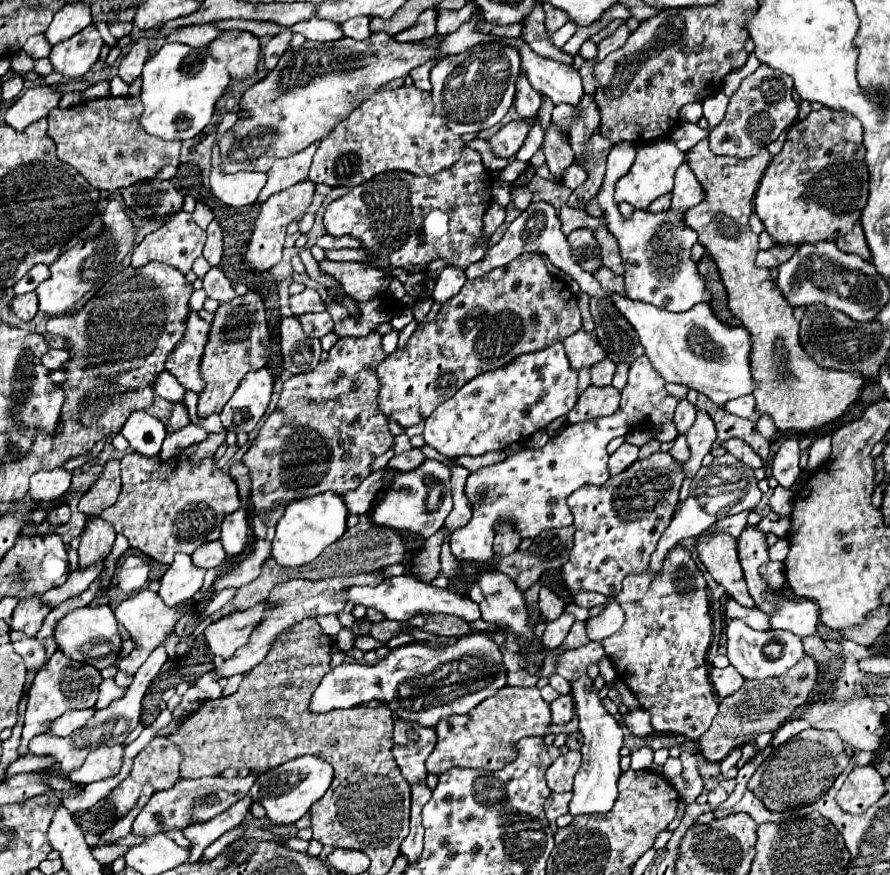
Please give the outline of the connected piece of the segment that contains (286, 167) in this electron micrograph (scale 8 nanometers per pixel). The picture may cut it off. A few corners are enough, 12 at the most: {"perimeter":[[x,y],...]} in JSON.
{"perimeter":[[311,145],[267,171],[259,203],[307,179]]}

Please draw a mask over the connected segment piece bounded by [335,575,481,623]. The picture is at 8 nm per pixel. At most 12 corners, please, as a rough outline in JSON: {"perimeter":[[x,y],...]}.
{"perimeter":[[413,575],[337,591],[385,619],[445,613],[475,621],[479,604]]}

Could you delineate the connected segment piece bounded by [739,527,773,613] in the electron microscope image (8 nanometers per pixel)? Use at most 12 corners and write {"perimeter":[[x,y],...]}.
{"perimeter":[[747,527],[739,535],[739,561],[751,597],[761,611],[761,599],[771,587],[759,577],[769,561],[765,533]]}

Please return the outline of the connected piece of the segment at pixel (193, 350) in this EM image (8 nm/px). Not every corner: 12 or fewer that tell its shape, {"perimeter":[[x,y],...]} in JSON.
{"perimeter":[[189,311],[185,337],[165,369],[195,393],[209,323]]}

